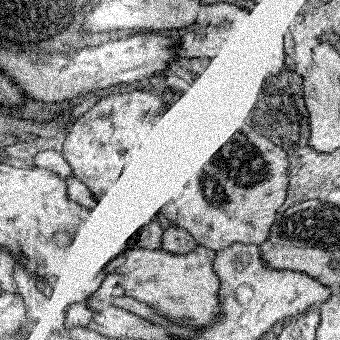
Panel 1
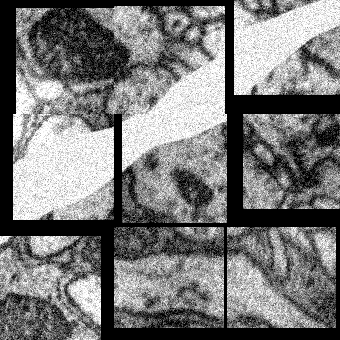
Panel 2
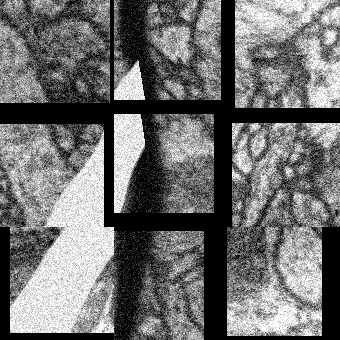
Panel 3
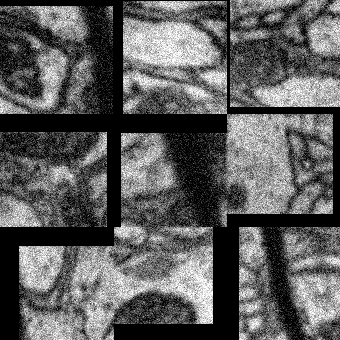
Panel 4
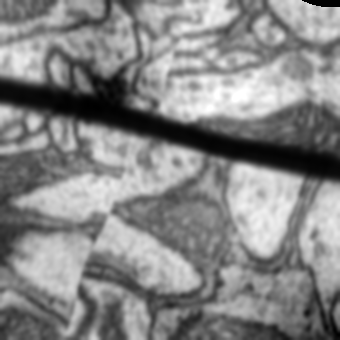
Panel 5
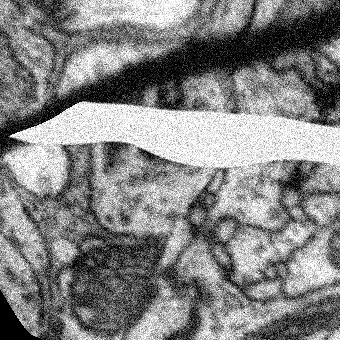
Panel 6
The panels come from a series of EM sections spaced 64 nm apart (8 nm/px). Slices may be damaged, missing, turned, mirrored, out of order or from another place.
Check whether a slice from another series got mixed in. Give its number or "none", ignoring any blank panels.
3

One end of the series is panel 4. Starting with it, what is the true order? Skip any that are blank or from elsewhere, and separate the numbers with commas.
4, 5, 2, 6, 1

